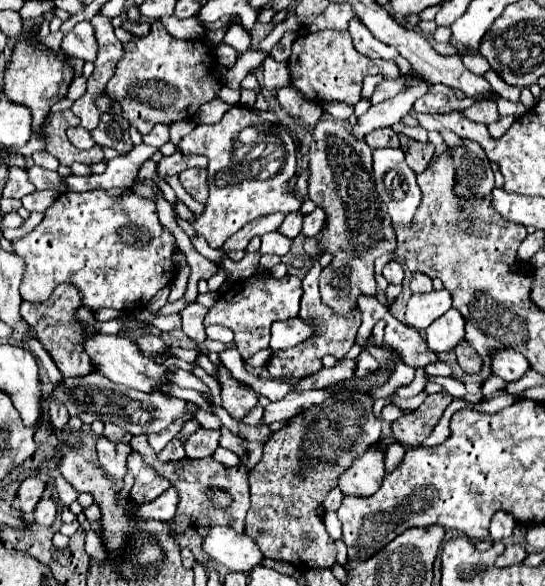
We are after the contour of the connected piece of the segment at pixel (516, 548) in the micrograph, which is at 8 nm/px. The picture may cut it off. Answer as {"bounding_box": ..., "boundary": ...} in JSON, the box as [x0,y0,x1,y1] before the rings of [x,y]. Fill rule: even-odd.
{"bounding_box":[496,545,528,567],"boundary":[[[510,545],[506,547],[506,551],[496,559],[496,567],[512,567],[512,565],[518,565],[524,557],[528,555],[528,551],[522,547],[522,545]]]}

